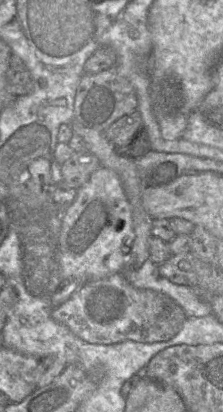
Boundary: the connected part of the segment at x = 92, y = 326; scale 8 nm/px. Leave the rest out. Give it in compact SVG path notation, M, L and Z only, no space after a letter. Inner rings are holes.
M122 272L99 280L84 281L79 289L63 304L54 308L52 317L67 326L80 339L93 344L116 344L124 341L140 343L164 342L173 338L188 319L186 312L167 295L134 287Z

